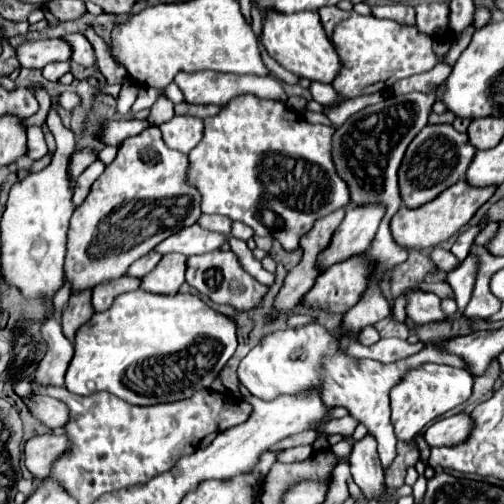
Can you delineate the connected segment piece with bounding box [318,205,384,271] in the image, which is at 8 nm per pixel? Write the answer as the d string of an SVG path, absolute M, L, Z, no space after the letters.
M362 205L348 207L342 225L334 231L330 245L318 255L318 269L324 271L330 265L342 263L352 255L364 253L380 225L384 215L382 205Z

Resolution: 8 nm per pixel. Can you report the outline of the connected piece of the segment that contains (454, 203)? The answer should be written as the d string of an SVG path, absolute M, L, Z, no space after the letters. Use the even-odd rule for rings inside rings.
M460 181L456 183L456 187L450 187L448 191L444 191L440 199L434 199L432 203L426 203L424 207L408 209L402 205L400 211L390 221L392 237L396 239L398 245L408 249L432 249L438 243L450 239L454 233L458 233L474 217L474 213L492 197L494 189L496 187L476 189L476 187L470 187L466 181Z

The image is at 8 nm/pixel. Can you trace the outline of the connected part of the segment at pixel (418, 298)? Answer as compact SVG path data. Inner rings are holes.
M408 289L404 291L404 297L408 301L406 317L410 317L418 325L442 321L446 317L446 313L440 309L440 297L432 291Z

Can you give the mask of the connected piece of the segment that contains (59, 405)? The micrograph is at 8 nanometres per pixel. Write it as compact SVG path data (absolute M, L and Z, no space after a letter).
M34 395L34 397L22 397L22 401L26 403L28 411L50 429L62 427L68 421L68 407L58 399Z

